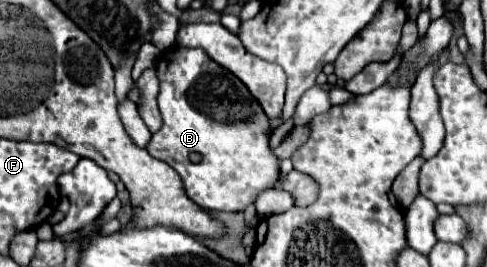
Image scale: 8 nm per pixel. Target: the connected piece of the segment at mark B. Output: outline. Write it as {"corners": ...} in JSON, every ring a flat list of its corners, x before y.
{"corners":[[179,45,163,51,155,69,159,75,157,105,163,117,163,127,151,137,147,151,151,157,165,161,179,173,185,195,193,203,209,211,243,211,261,191,281,185,279,159,269,149,267,115,231,71,215,63,203,49,187,49]]}

